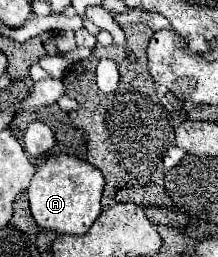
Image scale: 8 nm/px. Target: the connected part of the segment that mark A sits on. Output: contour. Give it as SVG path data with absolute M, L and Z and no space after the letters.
M61 154L39 164L27 188L27 198L31 214L41 228L53 230L57 234L85 234L101 214L101 192L103 174L97 168L75 156Z

